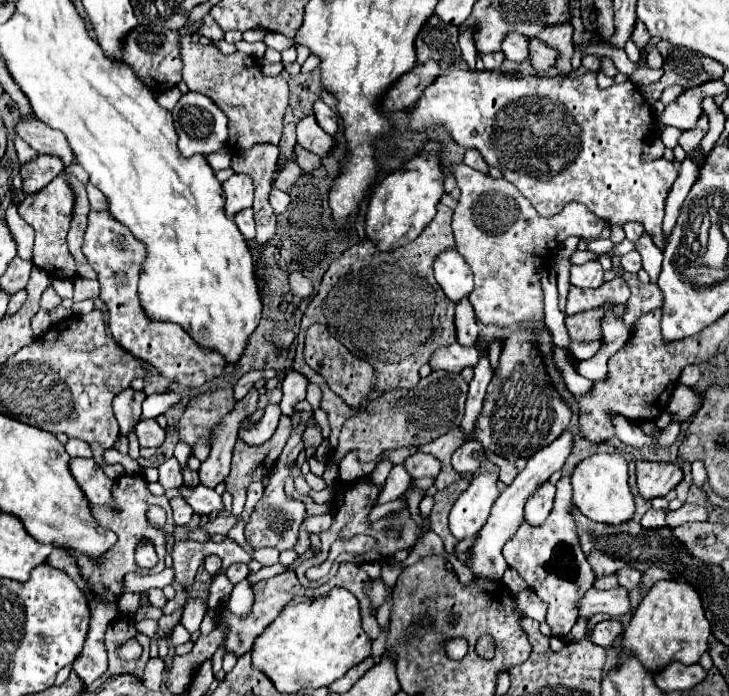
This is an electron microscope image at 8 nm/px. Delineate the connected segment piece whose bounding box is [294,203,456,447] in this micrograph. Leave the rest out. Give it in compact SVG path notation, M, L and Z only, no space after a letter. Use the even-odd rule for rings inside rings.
M438 205L436 217L424 227L418 239L394 251L380 251L376 243L360 241L336 259L320 283L320 291L308 305L302 315L298 349L294 359L294 369L306 375L312 383L318 383L322 389L322 409L330 419L330 437L328 443L336 447L338 433L342 423L354 415L354 411L342 403L342 399L328 387L324 377L310 369L304 361L304 335L306 327L322 323L352 351L364 351L364 361L372 363L378 369L378 389L376 397L384 391L392 391L396 385L412 389L418 381L418 369L430 361L432 353L438 347L456 343L454 327L454 307L440 285L434 279L432 263L442 249L454 245L454 235L450 229L452 209ZM364 345L364 349L362 349ZM404 375L404 377L400 377Z

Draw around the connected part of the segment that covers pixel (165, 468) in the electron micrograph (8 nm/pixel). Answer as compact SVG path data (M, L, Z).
M170 457L168 461L164 461L160 467L160 485L164 489L172 489L172 487L182 487L182 469L180 469L180 463L176 457Z

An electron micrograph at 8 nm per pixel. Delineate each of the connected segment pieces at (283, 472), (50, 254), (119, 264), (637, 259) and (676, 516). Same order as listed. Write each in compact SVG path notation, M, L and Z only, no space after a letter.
M304 413L302 415L302 423L300 423L300 429L296 433L290 435L274 471L272 471L272 477L270 477L270 483L266 485L264 489L264 497L258 501L258 505L254 507L252 511L252 517L250 517L250 523L246 525L244 529L244 535L246 535L246 541L252 549L260 549L260 547L278 547L278 551L284 551L284 549L292 549L296 545L296 537L298 537L298 529L302 525L302 515L304 515L304 505L298 503L298 501L292 501L286 497L284 493L284 481L286 477L290 477L292 473L292 465L296 461L296 457L300 455L300 451L304 449L302 447L302 433L304 433L304 425L308 421L310 413Z
M58 175L54 181L50 181L44 191L26 195L26 199L18 205L20 217L30 223L36 231L36 241L33 246L32 262L36 267L48 271L54 279L74 279L76 269L74 269L74 257L68 251L66 245L66 233L72 223L72 209L74 209L74 193L72 187L68 185L64 175Z
M90 211L88 229L84 235L82 251L98 275L100 299L108 309L108 327L118 345L130 355L144 359L156 371L168 379L176 379L188 387L200 387L202 383L218 377L226 365L226 359L216 349L200 347L180 325L168 321L152 321L138 297L138 279L142 263L146 261L146 247L136 239L126 225L116 221L108 211Z
M632 251L632 253L622 255L622 267L624 267L624 271L632 271L632 273L640 271L642 269L642 257L640 257L640 253Z
M684 503L676 511L670 511L670 509L666 511L666 525L668 527L676 527L676 525L682 525L688 521L706 521L706 519L708 519L706 509L692 505L692 503Z

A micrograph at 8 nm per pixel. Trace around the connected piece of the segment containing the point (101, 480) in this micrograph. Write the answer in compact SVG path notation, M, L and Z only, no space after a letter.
M70 459L70 473L92 505L114 505L110 493L114 481L104 475L102 467L94 459Z

